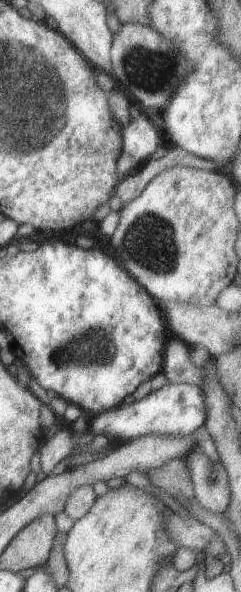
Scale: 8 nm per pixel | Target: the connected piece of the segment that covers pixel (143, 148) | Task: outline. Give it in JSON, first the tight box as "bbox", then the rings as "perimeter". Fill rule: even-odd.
{"bbox":[122,114,163,161],"perimeter":[[[140,114],[133,122],[122,128],[122,153],[136,161],[149,158],[163,144],[163,134],[153,122]]]}

